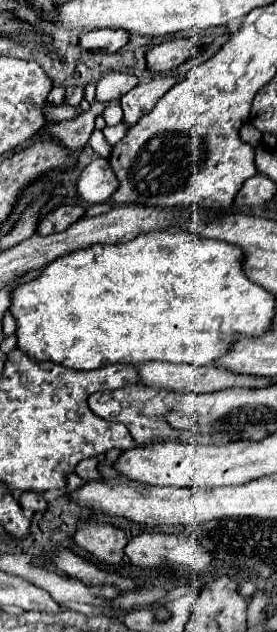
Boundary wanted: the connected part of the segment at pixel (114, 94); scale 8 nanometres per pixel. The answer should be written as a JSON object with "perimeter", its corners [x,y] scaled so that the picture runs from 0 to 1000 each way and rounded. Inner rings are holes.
{"perimeter":[[[375,117],[347,136],[347,158],[426,158],[495,133],[484,117]]]}

